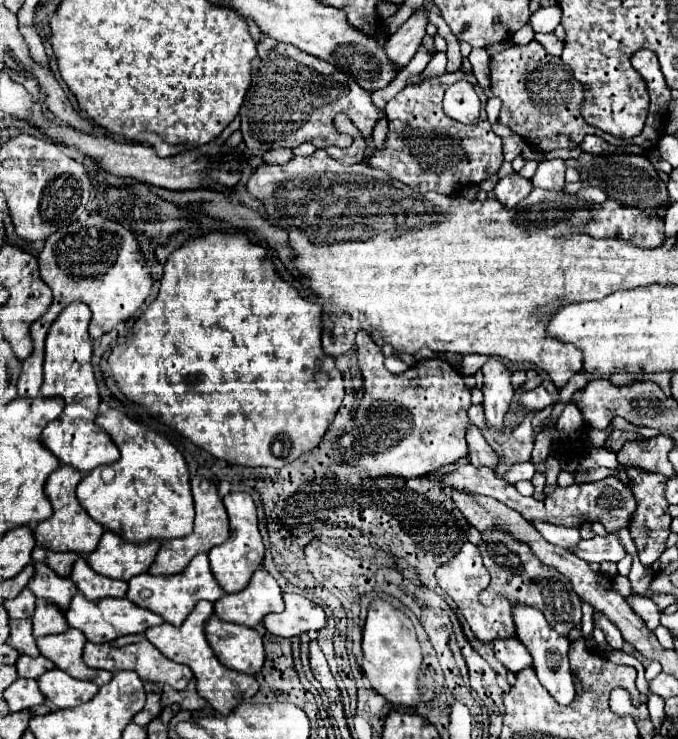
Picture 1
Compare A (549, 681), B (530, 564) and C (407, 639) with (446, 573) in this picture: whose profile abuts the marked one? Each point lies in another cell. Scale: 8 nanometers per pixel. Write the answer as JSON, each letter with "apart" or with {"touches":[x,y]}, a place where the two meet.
{"A":{"touches":[512,620]},"B":{"touches":[489,583]},"C":"apart"}

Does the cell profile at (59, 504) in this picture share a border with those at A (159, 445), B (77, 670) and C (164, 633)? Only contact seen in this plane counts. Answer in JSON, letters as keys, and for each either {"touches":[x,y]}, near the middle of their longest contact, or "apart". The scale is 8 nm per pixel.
{"A":{"touches":[84,508]},"B":"apart","C":"apart"}

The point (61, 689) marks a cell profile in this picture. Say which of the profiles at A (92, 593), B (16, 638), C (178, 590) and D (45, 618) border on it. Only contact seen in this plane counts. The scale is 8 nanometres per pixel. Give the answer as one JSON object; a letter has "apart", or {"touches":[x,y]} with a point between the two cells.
{"A":"apart","B":"apart","C":"apart","D":"apart"}

